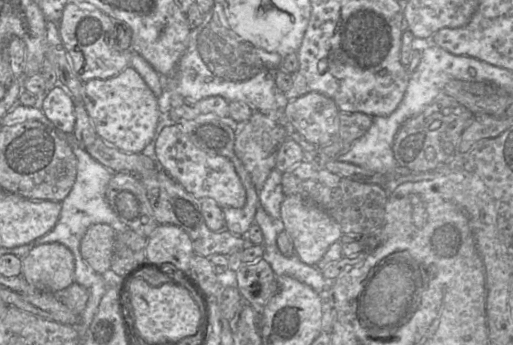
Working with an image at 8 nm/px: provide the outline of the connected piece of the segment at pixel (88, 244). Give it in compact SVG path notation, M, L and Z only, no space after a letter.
M93 224L80 242L80 253L89 266L100 275L111 267L117 234L107 224Z

